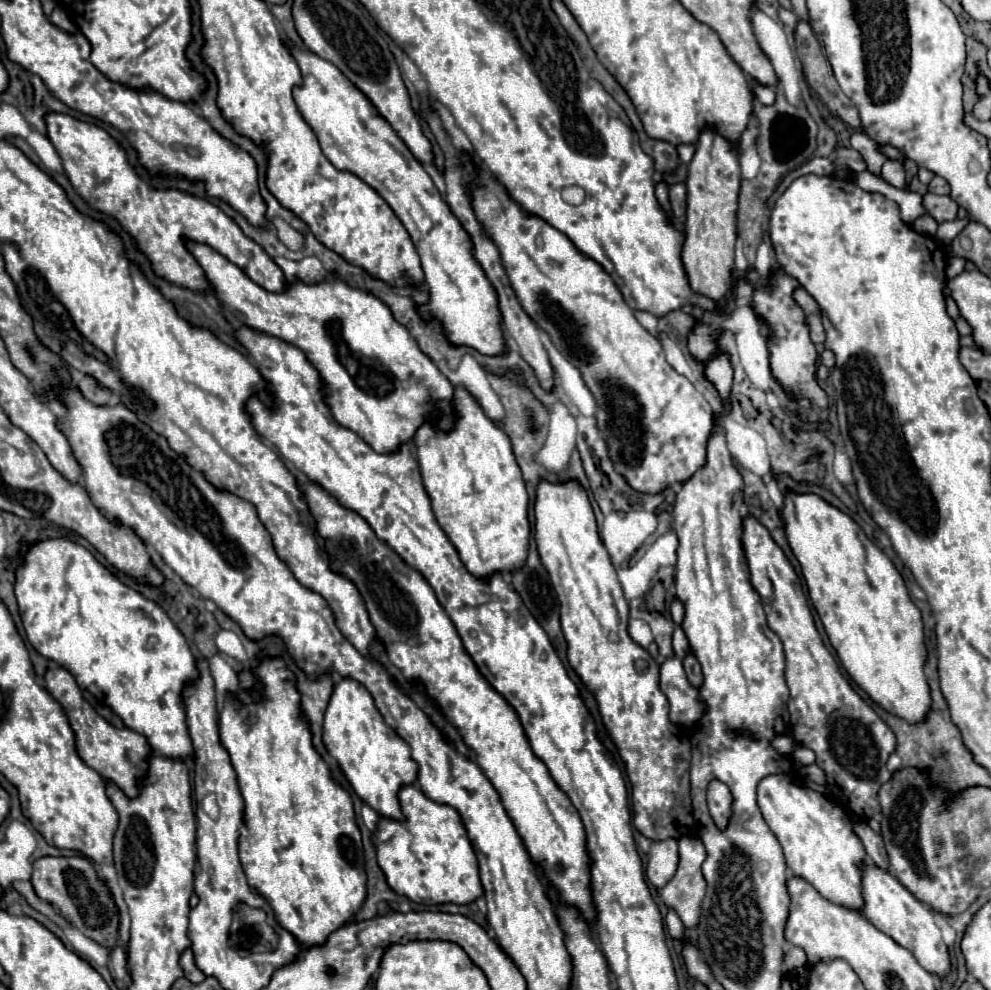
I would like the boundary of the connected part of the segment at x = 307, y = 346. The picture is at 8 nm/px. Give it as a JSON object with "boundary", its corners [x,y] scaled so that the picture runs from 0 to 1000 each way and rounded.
{"boundary":[[[187,241],[187,247],[205,270],[207,280],[213,292],[217,294],[221,308],[227,314],[231,314],[239,324],[243,324],[247,330],[280,340],[304,353],[310,365],[328,383],[328,391],[332,391],[332,411],[336,415],[336,421],[348,433],[354,433],[356,437],[360,437],[378,456],[399,456],[405,447],[411,447],[413,443],[417,443],[427,423],[443,415],[447,415],[447,423],[443,425],[443,431],[445,433],[455,431],[453,403],[457,399],[457,389],[445,379],[445,375],[435,367],[435,363],[421,351],[411,330],[407,330],[397,320],[395,312],[374,294],[354,290],[352,286],[344,284],[340,276],[336,276],[320,286],[308,286],[304,282],[292,284],[288,286],[286,294],[273,296],[273,294],[267,294],[257,284],[253,284],[245,272],[229,264],[215,249],[199,243],[189,243],[189,241]]]}

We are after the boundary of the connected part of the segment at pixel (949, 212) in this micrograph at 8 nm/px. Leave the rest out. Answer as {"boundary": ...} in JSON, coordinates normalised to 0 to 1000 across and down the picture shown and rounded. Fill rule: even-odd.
{"boundary":[[[943,195],[931,197],[931,207],[937,217],[941,217],[948,225],[962,223],[966,219],[966,205],[960,199],[950,199]]]}

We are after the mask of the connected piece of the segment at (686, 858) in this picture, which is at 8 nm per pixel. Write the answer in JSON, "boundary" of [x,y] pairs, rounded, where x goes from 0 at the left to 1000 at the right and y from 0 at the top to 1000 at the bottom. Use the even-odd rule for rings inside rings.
{"boundary":[[[689,843],[685,847],[685,876],[679,888],[667,898],[673,916],[681,918],[691,936],[701,936],[707,926],[707,910],[711,906],[713,890],[707,874],[713,866],[711,854],[705,845]]]}

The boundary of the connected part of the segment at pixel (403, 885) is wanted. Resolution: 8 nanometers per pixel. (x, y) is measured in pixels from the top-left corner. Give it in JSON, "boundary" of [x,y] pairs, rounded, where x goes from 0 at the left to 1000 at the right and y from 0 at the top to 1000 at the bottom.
{"boundary":[[[411,793],[403,799],[403,811],[409,827],[399,829],[382,825],[376,839],[380,872],[393,896],[427,914],[469,914],[485,906],[487,896],[483,890],[481,866],[463,821],[453,813],[431,807],[419,793]]]}

